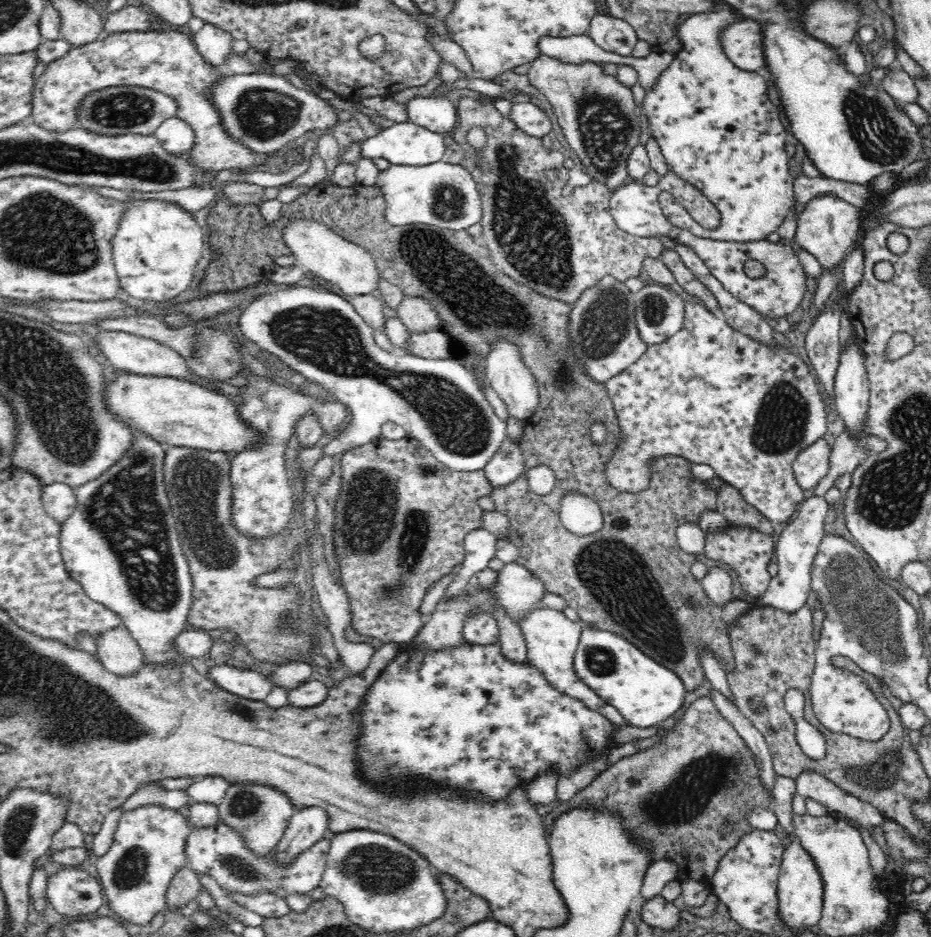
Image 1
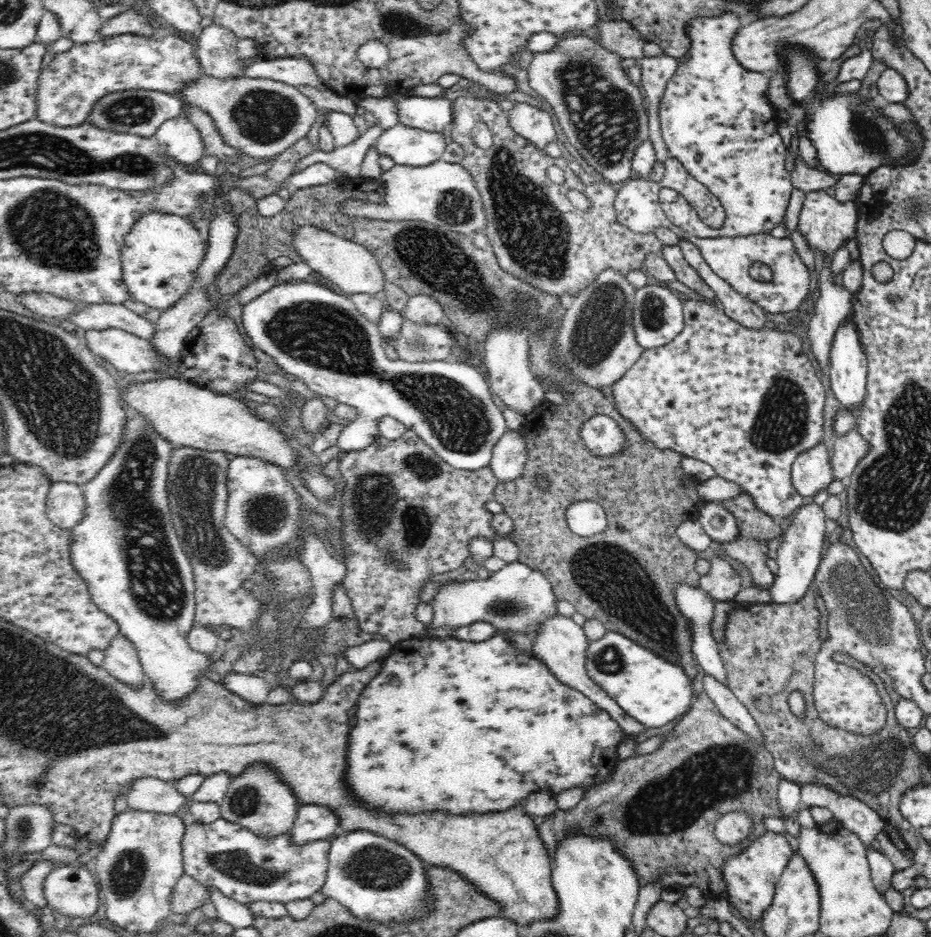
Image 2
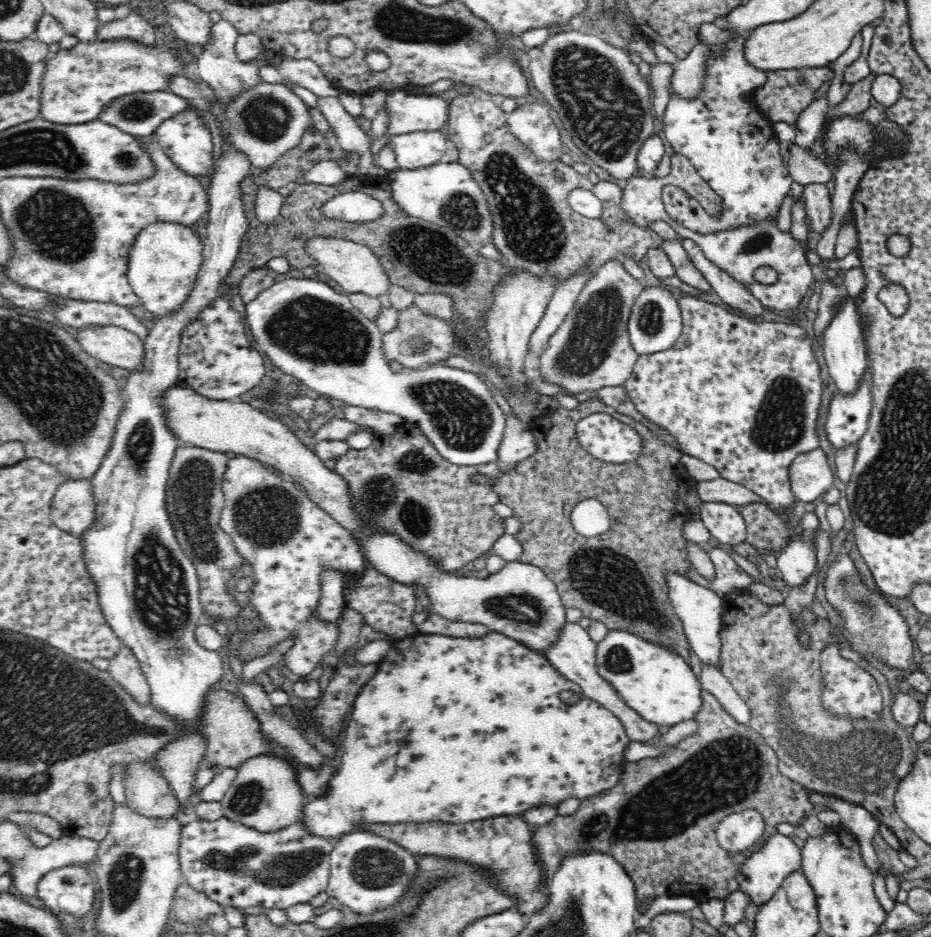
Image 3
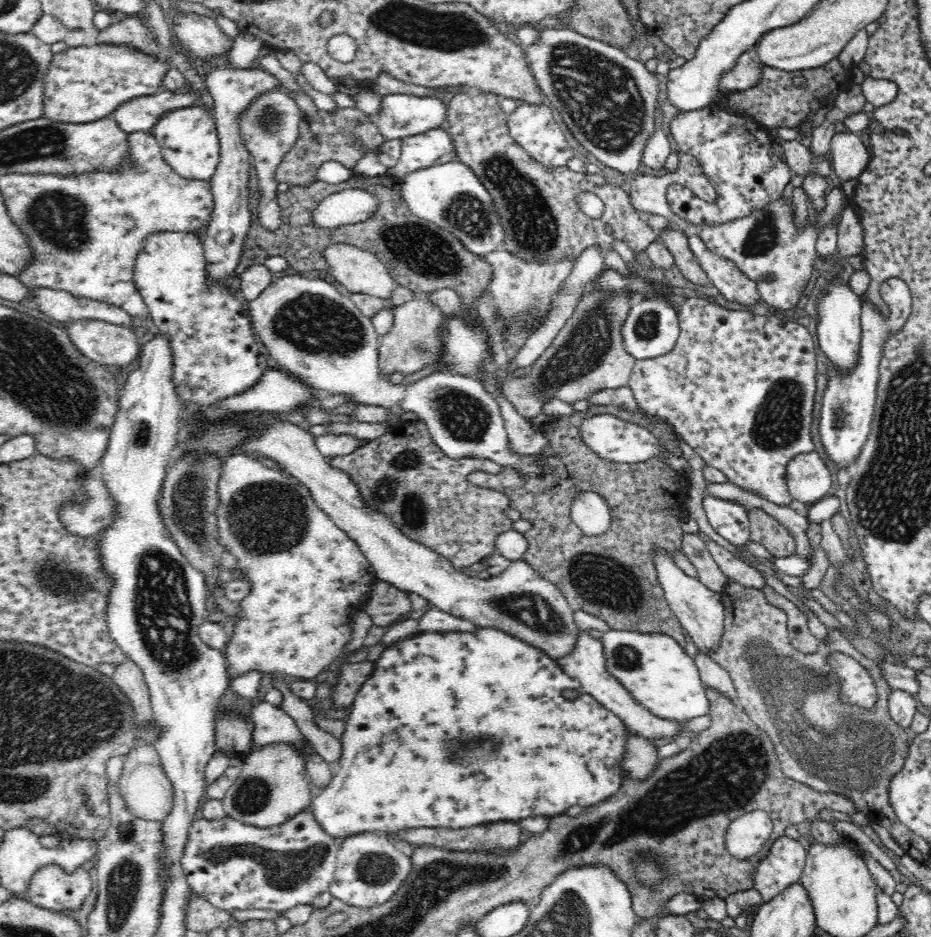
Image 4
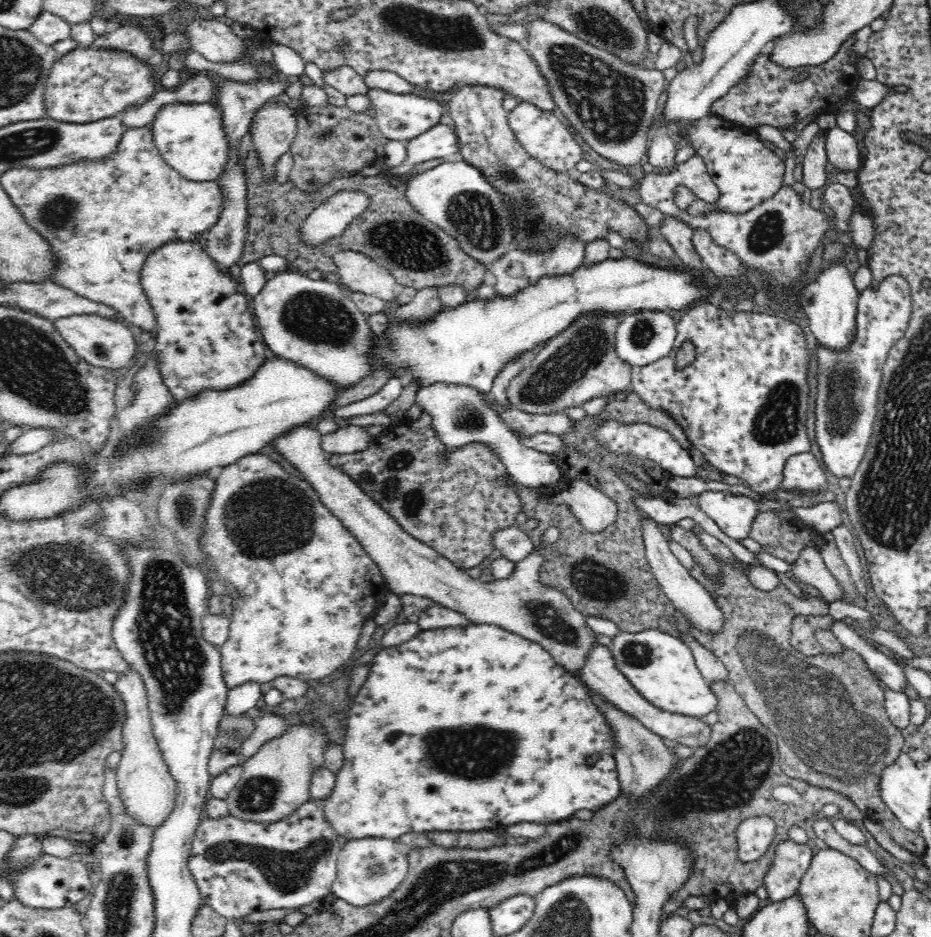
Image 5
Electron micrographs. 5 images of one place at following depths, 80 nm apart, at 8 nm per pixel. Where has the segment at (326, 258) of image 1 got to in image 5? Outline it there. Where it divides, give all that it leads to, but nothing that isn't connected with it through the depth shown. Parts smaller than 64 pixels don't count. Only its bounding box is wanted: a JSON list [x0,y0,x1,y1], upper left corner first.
[332,248,397,301]

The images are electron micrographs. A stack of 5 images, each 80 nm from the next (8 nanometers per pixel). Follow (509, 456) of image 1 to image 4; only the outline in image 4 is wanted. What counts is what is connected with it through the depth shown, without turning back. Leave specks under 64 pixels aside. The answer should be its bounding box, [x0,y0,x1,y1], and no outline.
[495,392,548,455]

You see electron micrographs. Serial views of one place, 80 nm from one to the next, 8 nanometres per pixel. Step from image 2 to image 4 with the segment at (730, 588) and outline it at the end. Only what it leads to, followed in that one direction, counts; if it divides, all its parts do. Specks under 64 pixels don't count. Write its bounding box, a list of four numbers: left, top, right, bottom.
[707,541,766,589]

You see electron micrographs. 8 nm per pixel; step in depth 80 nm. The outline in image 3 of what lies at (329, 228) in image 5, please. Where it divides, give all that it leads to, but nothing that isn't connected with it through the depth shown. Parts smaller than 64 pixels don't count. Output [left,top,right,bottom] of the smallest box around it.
[322,191,386,222]

